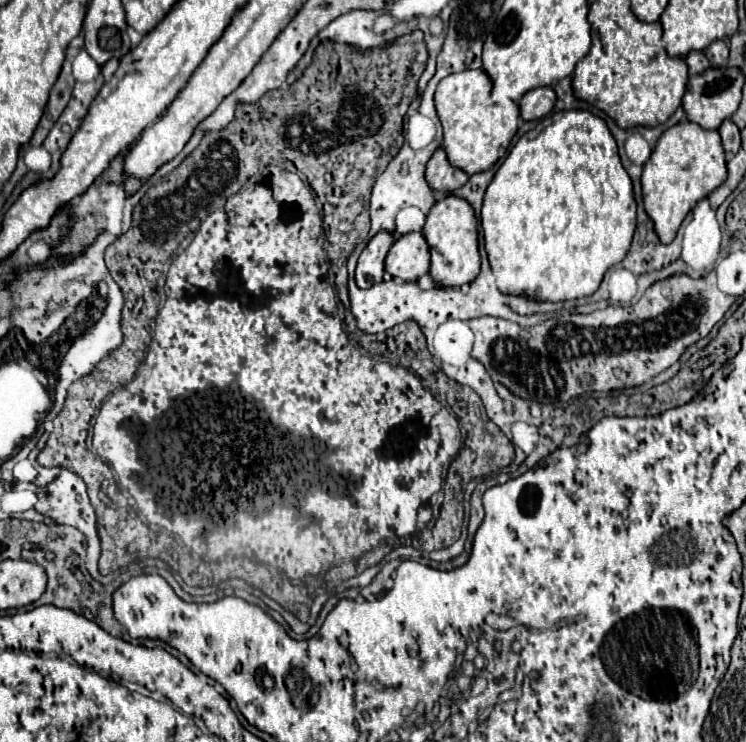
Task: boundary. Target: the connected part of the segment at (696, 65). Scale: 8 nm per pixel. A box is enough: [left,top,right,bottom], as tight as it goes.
[686,50,710,74]

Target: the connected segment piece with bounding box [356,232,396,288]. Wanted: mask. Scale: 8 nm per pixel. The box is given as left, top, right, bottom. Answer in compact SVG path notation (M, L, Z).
M378 232L364 252L358 258L358 268L356 268L356 282L360 288L370 288L372 284L380 282L384 276L384 260L388 250L394 244L394 234L392 232Z

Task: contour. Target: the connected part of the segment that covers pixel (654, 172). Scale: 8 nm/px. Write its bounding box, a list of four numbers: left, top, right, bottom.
[642,120,728,244]

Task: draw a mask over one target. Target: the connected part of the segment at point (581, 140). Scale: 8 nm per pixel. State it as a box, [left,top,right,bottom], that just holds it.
[480,110,636,302]

